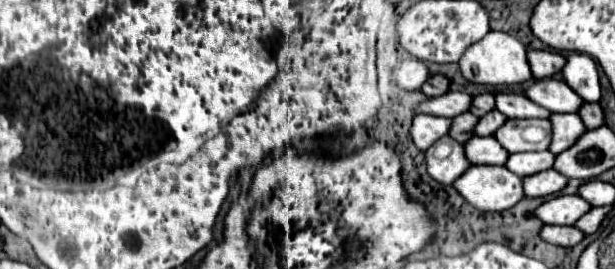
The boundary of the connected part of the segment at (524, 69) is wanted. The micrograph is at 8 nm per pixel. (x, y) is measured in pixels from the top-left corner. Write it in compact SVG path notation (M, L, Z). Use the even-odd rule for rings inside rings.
M488 32L480 42L472 44L462 60L458 62L462 76L476 84L502 86L502 84L520 84L532 78L532 70L526 58L526 46L510 34L504 32Z

